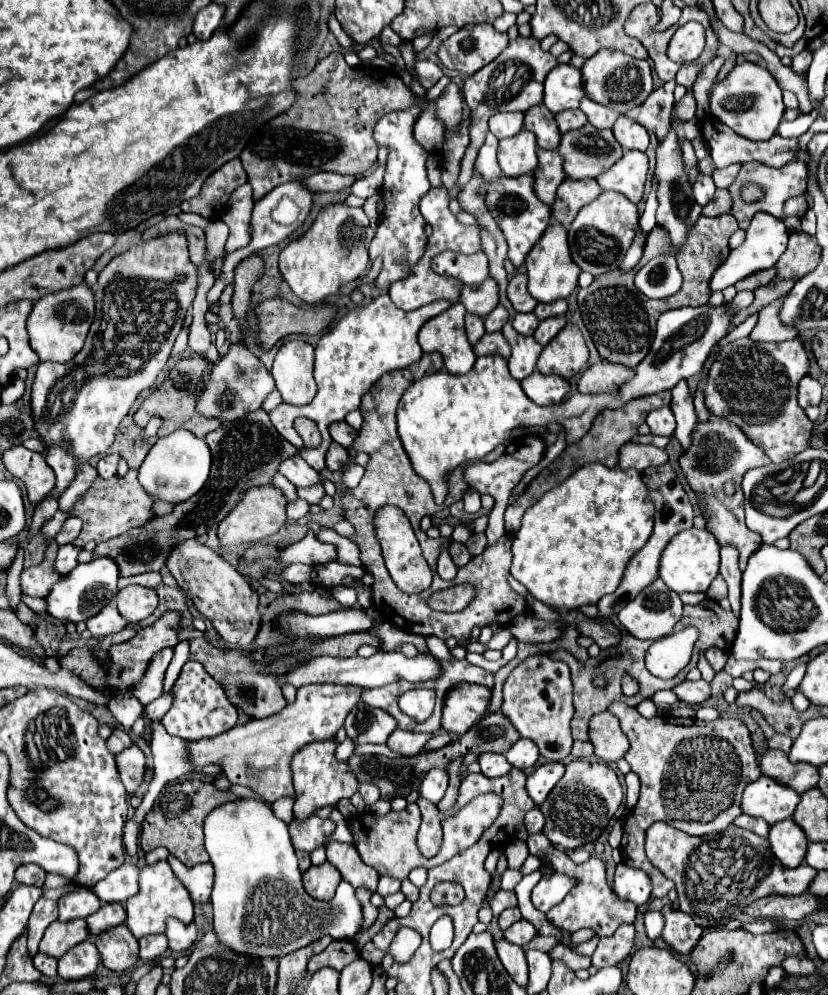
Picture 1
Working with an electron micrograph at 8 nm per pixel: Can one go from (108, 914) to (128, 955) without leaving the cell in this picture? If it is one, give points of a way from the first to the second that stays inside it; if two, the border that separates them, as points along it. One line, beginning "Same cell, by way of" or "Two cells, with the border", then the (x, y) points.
Two cells, with the border (93, 938), (98, 937), (100, 934), (106, 933), (106, 930), (111, 930), (115, 927), (121, 926), (122, 924), (125, 924)

